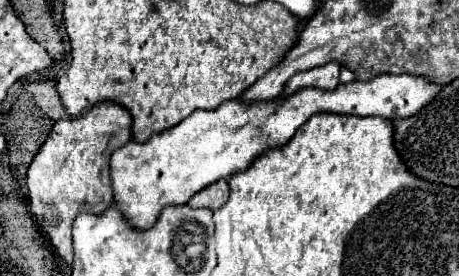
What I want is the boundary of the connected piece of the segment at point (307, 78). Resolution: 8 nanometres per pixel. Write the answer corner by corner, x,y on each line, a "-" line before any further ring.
328,62
324,66
316,66
310,68
306,72
296,74
290,84
284,86
284,94
290,94
298,88
306,88
306,86
316,86
316,88
324,88
324,90
332,90
338,86
338,74
340,74
340,64
338,62

